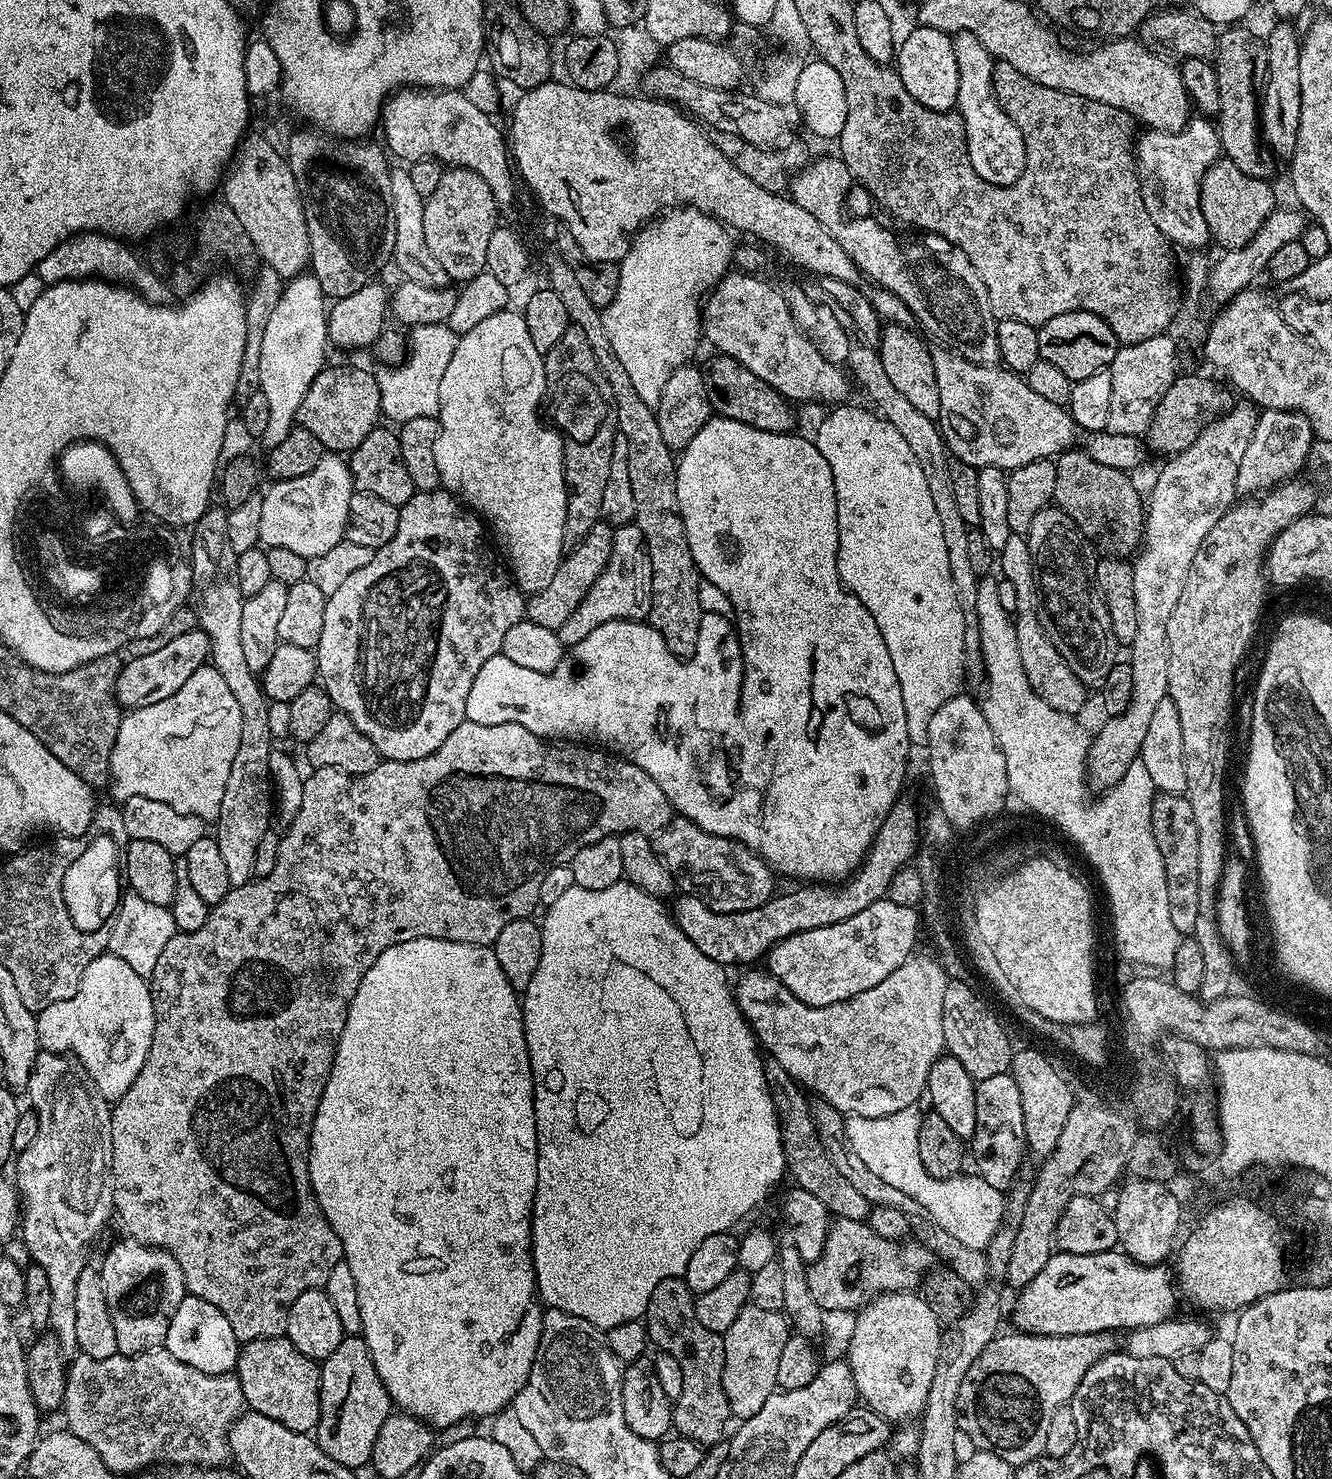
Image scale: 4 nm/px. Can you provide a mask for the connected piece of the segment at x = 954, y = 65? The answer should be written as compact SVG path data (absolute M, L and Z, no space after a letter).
M916 26L908 37L899 41L894 67L902 78L902 86L910 90L910 98L922 102L935 112L951 112L958 98L958 58L954 54L952 36L942 30Z

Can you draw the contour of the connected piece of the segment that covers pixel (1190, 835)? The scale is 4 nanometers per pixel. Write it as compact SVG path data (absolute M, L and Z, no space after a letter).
M1160 792L1152 802L1152 833L1158 842L1158 850L1162 850L1162 862L1166 866L1166 898L1170 898L1170 919L1174 921L1174 930L1178 930L1181 937L1188 938L1192 936L1194 925L1198 923L1198 825L1194 823L1194 809L1190 806L1187 795L1173 794L1171 792Z

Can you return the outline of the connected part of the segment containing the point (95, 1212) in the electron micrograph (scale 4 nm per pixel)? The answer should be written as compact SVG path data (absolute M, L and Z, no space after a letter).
M41 1051L40 1055L37 1056L36 1065L30 1074L26 1096L32 1099L30 1108L38 1118L38 1138L34 1138L34 1142L30 1142L30 1146L26 1146L26 1150L19 1153L14 1160L14 1168L16 1164L14 1183L22 1201L22 1237L32 1255L32 1263L42 1266L42 1270L46 1270L46 1278L50 1278L50 1318L48 1319L48 1328L57 1336L65 1361L71 1362L78 1355L74 1290L78 1290L78 1278L89 1263L88 1247L95 1242L96 1235L104 1228L104 1223L110 1218L113 1219L114 1216L112 1207L112 1110L109 1101L105 1100L99 1090L93 1086L92 1079L89 1078L87 1070L80 1065L80 1061L71 1054L61 1054L59 1052Z

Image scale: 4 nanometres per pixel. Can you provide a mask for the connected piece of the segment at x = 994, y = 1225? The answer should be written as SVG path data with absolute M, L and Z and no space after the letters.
M913 1106L906 1110L898 1110L882 1118L862 1118L848 1116L846 1120L846 1143L849 1148L882 1178L889 1186L902 1190L902 1194L910 1194L918 1206L928 1211L928 1217L942 1230L954 1234L962 1246L970 1246L970 1250L984 1252L994 1234L1002 1226L1002 1204L1000 1208L1001 1189L990 1186L978 1174L961 1174L951 1176L949 1180L939 1180L926 1174L926 1166L922 1166L922 1158L918 1154L918 1134L922 1112Z

